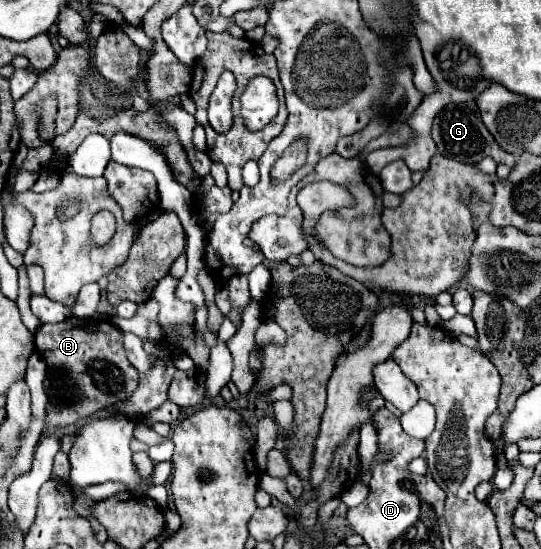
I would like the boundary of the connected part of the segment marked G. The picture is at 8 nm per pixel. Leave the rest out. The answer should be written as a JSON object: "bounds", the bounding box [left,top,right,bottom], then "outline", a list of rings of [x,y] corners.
{"bounds":[431,104,515,168],"outline":[[[447,104],[433,120],[433,130],[431,136],[437,144],[439,154],[443,154],[445,158],[453,158],[457,162],[465,162],[465,164],[477,164],[483,158],[493,158],[497,164],[505,164],[509,168],[515,166],[515,158],[513,154],[505,152],[495,138],[491,136],[491,132],[485,128],[485,124],[481,122],[481,116],[477,110],[471,110],[467,104]]]}

